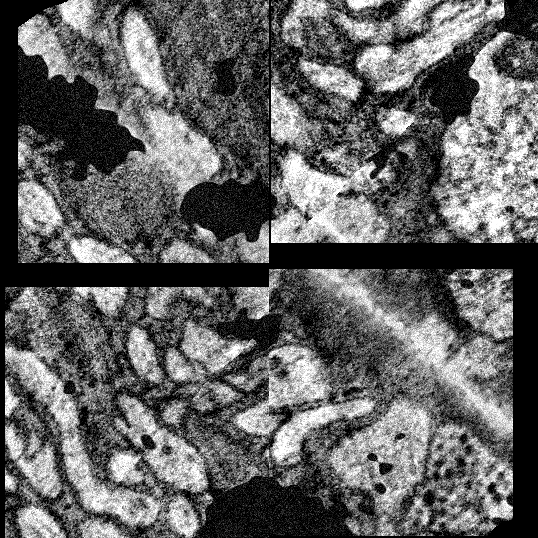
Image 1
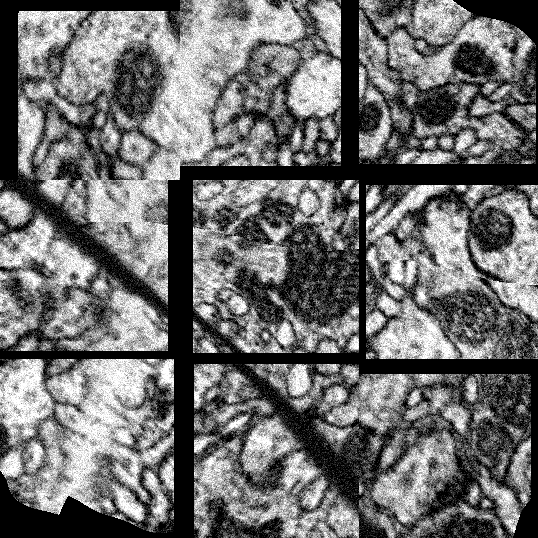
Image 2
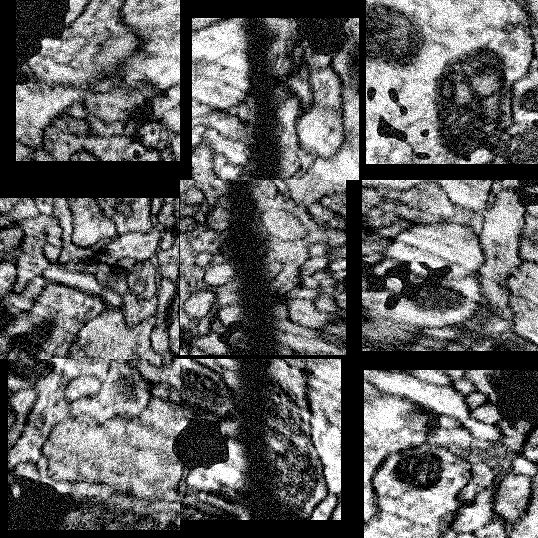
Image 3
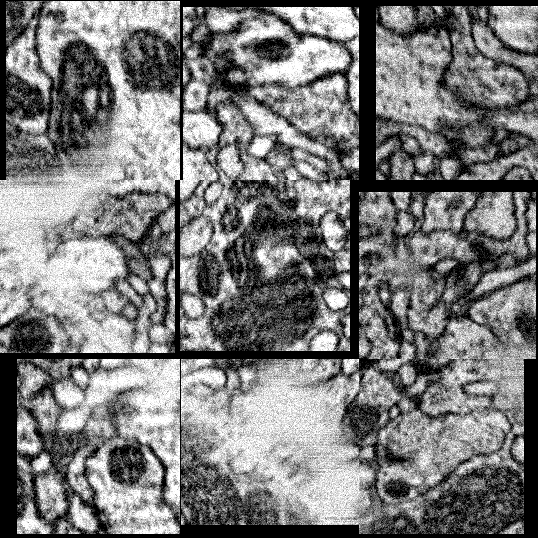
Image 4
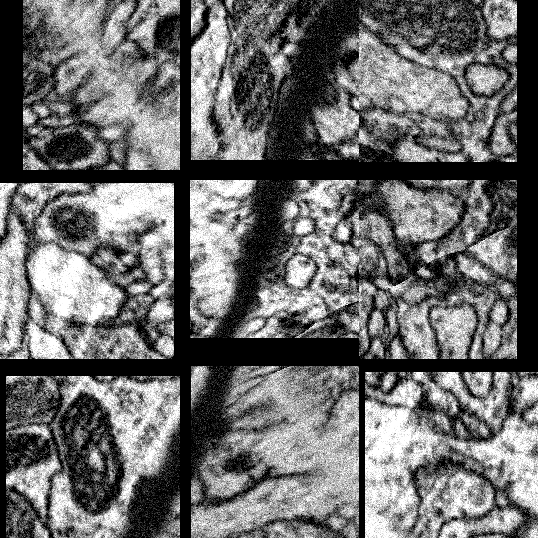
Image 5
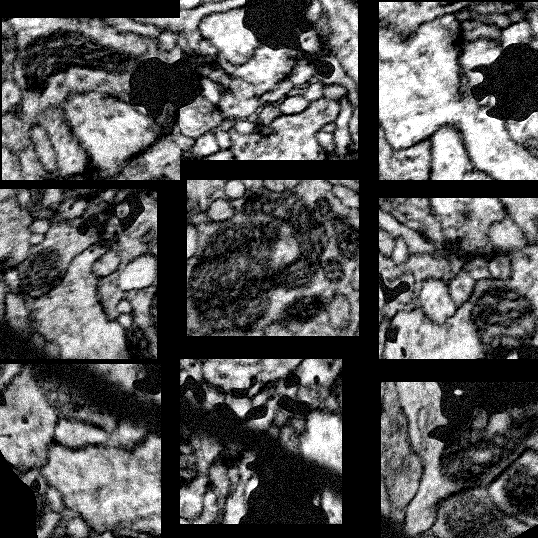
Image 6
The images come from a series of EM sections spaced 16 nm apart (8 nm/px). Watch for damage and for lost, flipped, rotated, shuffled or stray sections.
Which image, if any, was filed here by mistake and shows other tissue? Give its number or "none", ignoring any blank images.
1

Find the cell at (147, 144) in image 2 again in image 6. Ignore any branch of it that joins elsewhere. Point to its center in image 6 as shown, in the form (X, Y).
(460, 288)

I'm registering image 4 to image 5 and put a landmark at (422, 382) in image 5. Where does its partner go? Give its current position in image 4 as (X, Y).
(454, 160)

